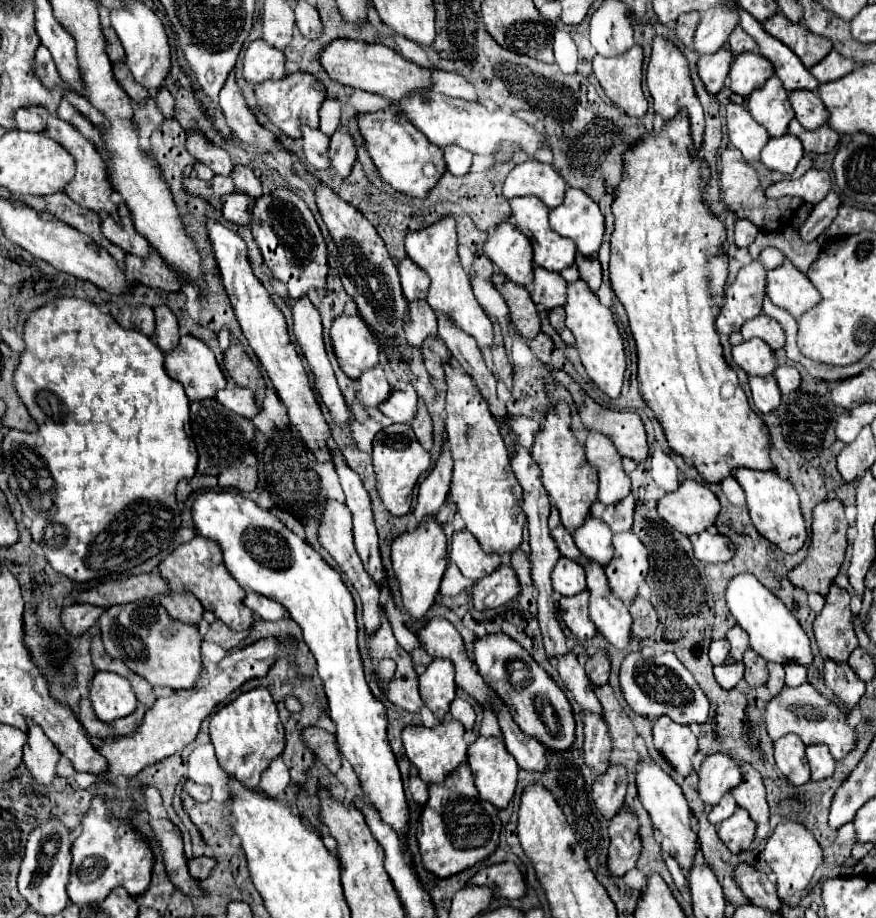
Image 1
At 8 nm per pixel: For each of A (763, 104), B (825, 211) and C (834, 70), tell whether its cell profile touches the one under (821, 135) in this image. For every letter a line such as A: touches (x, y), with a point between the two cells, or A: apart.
A: touches (788, 124)
B: apart
C: apart

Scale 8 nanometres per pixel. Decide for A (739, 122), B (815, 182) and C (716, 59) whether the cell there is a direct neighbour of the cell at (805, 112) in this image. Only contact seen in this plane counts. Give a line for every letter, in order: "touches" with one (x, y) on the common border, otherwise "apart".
A: apart
B: apart
C: apart

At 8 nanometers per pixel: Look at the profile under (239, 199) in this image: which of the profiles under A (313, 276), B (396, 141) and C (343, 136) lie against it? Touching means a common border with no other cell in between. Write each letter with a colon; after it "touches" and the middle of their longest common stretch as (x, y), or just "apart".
A: touches (250, 212)
B: apart
C: apart

